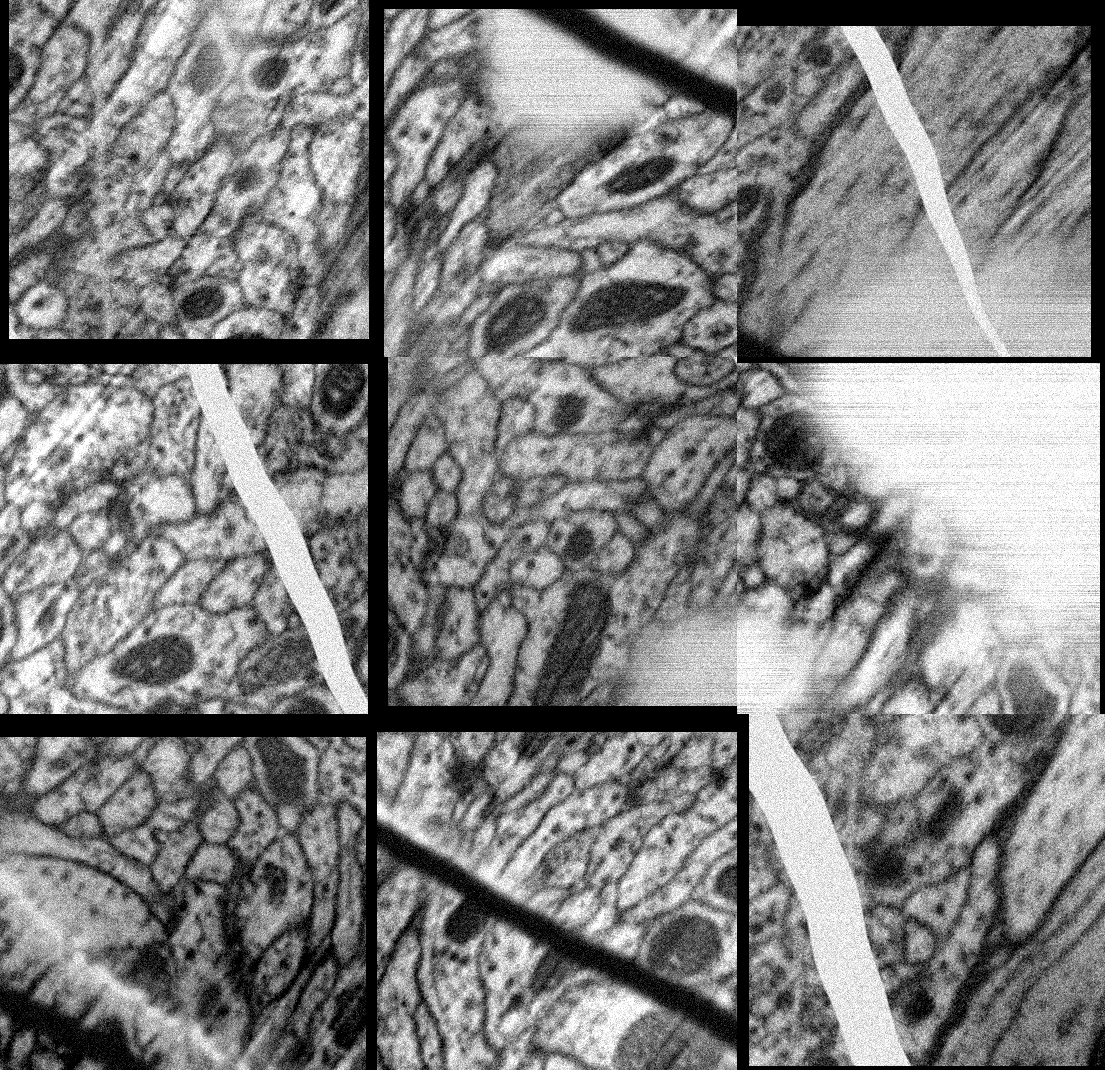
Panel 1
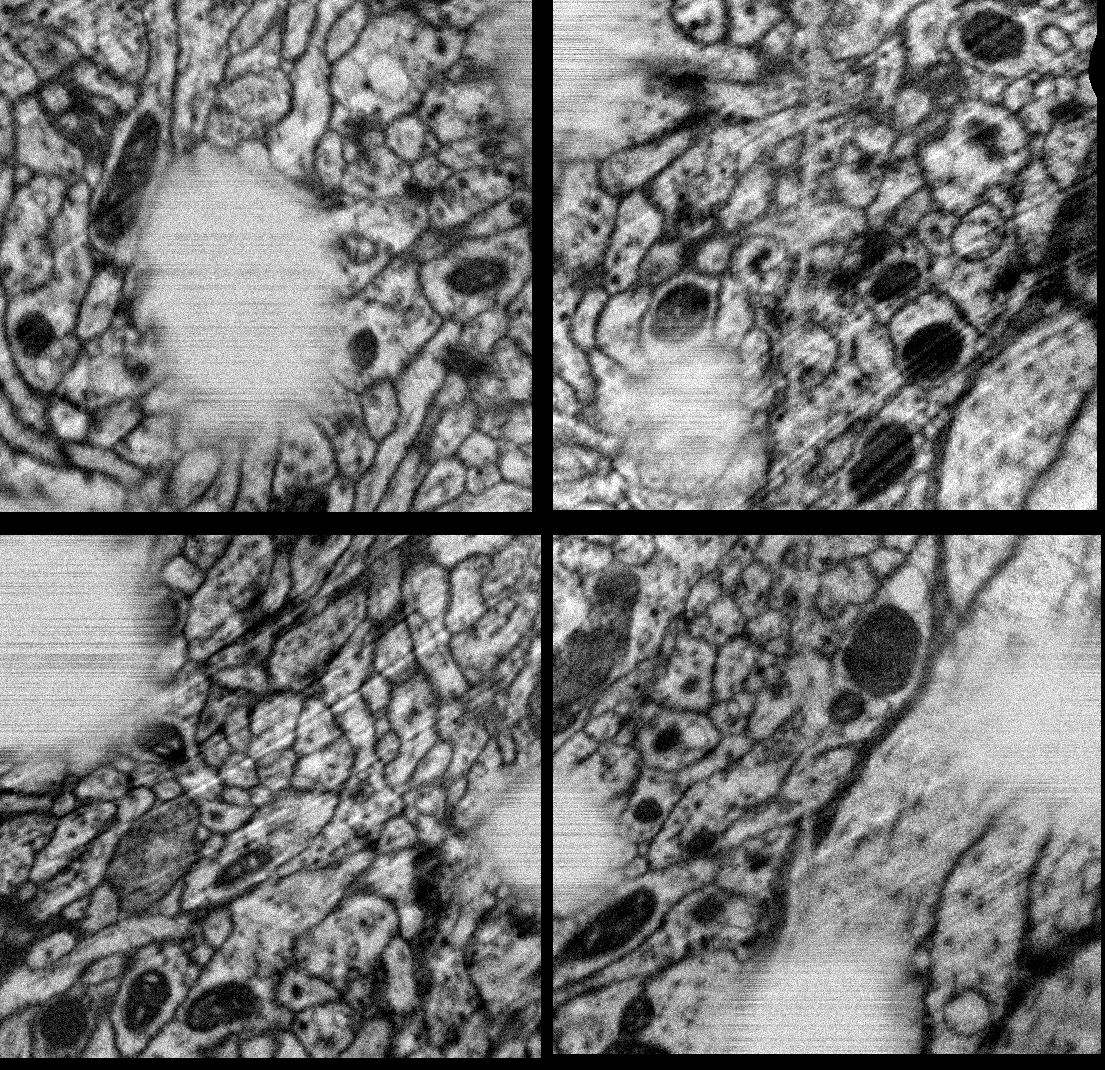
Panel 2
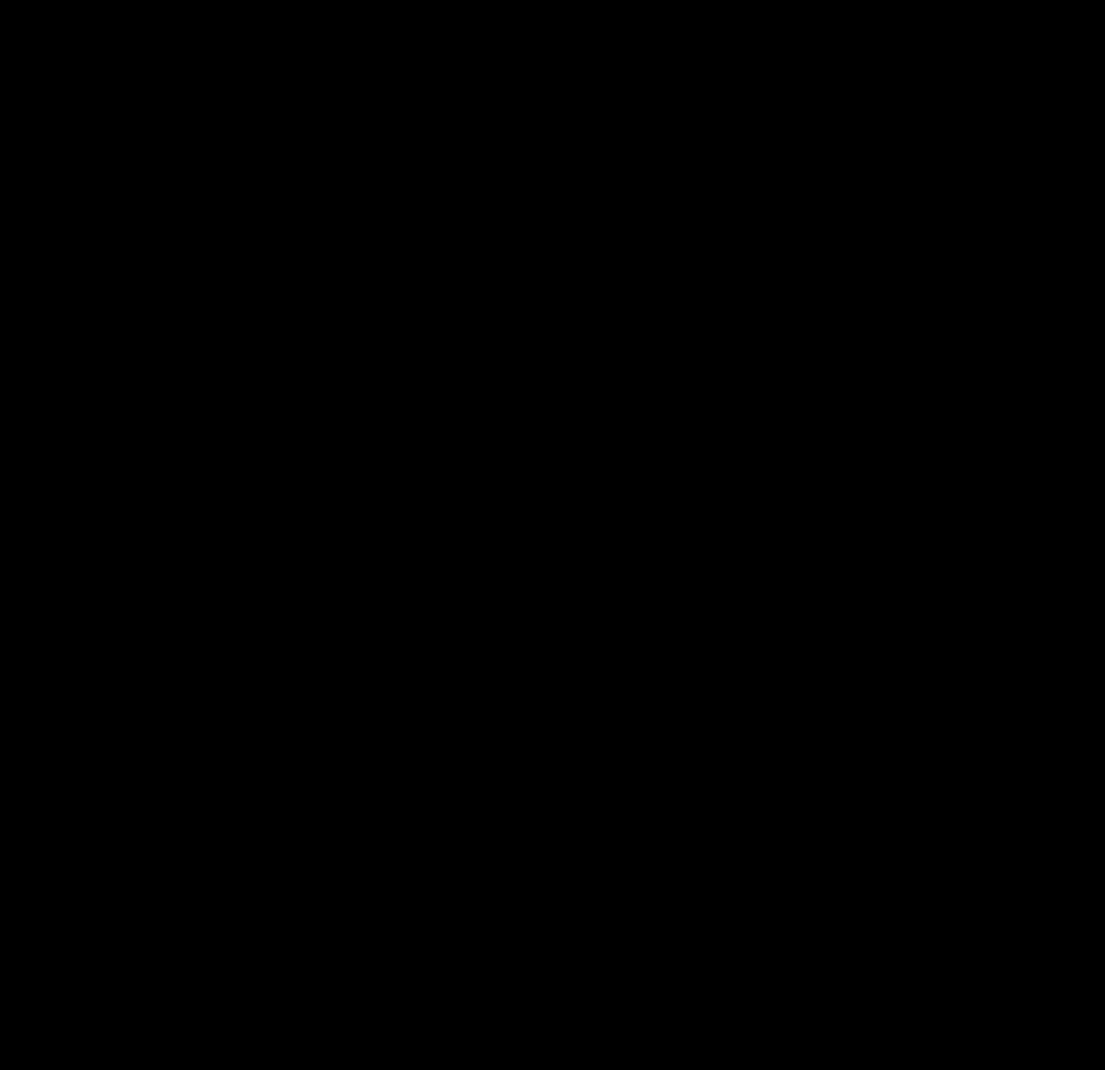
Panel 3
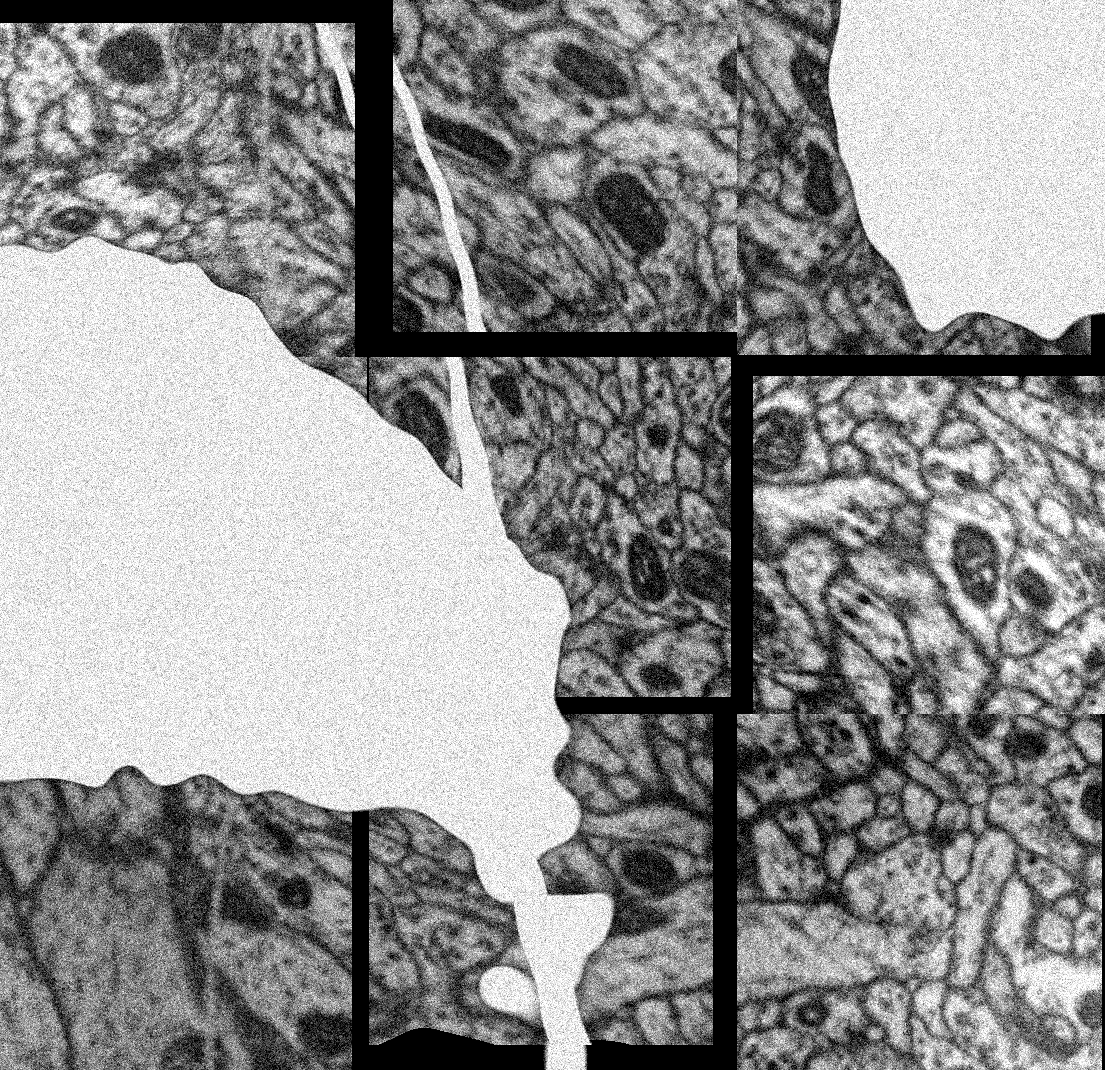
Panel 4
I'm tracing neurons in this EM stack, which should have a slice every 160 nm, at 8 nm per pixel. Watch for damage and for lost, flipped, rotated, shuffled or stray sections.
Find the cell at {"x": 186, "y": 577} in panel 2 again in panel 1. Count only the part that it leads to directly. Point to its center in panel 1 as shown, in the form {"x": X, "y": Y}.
{"x": 73, "y": 902}

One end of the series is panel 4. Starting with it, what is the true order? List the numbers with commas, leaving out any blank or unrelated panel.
4, 1, 2

